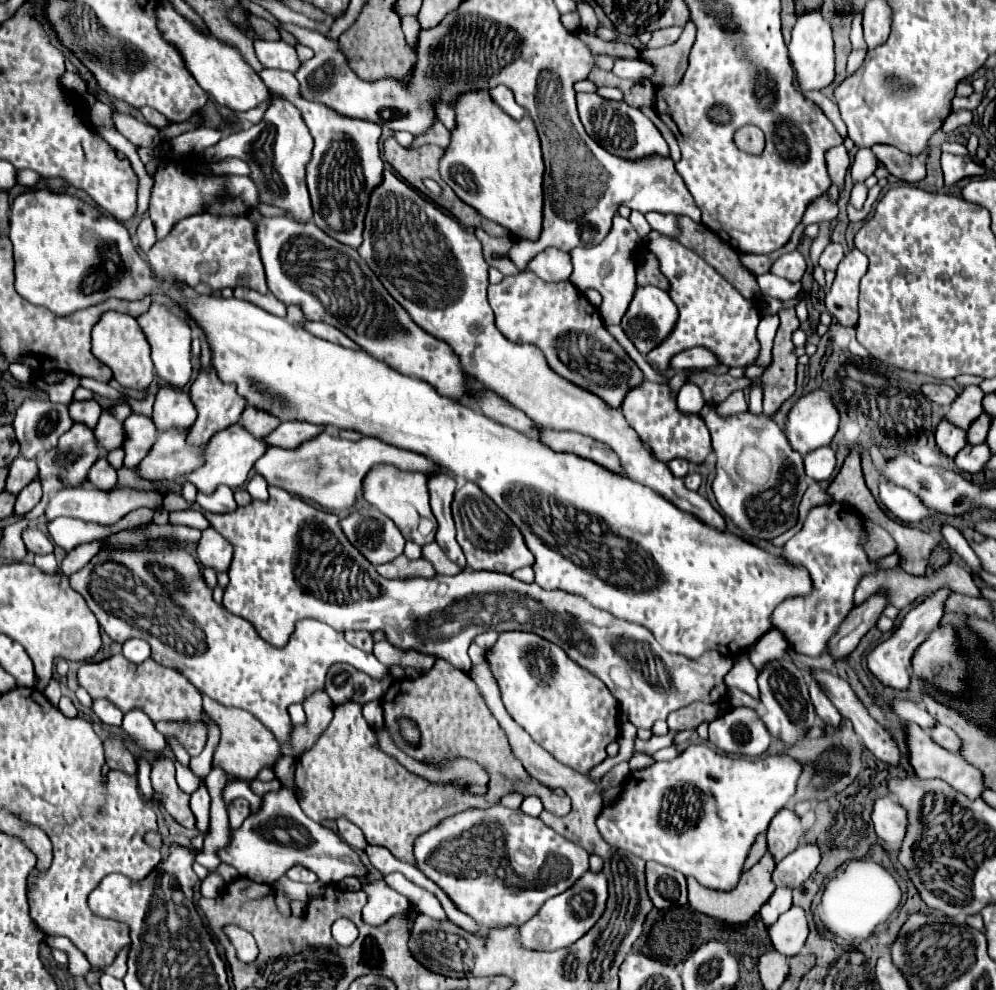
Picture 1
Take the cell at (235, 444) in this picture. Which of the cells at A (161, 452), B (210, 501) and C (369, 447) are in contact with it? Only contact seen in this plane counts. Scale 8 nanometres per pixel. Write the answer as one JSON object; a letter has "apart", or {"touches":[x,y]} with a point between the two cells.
{"A":{"touches":[197,467]},"B":{"touches":[216,488]},"C":{"touches":[260,456]}}

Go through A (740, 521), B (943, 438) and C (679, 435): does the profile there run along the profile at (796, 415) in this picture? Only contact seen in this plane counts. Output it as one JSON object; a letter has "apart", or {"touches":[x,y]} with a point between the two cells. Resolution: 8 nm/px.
{"A":{"touches":[790,443]},"B":"apart","C":"apart"}

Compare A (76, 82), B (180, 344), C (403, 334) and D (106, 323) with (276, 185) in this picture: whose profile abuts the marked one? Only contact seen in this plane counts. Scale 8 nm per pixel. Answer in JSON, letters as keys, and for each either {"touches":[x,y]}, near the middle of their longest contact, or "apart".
{"A":"apart","B":"apart","C":{"touches":[297,219]},"D":"apart"}

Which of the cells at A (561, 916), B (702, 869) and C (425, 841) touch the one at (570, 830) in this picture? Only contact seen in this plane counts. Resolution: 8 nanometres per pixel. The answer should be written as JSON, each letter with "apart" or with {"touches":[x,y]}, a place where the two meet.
{"A":{"touches":[606,879]},"B":{"touches":[600,832]},"C":{"touches":[563,835]}}

